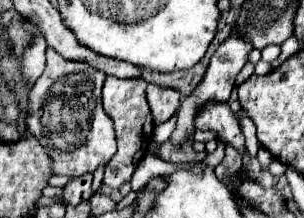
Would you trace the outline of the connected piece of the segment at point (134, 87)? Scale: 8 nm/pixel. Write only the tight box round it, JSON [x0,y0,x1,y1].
[103,76,153,190]

